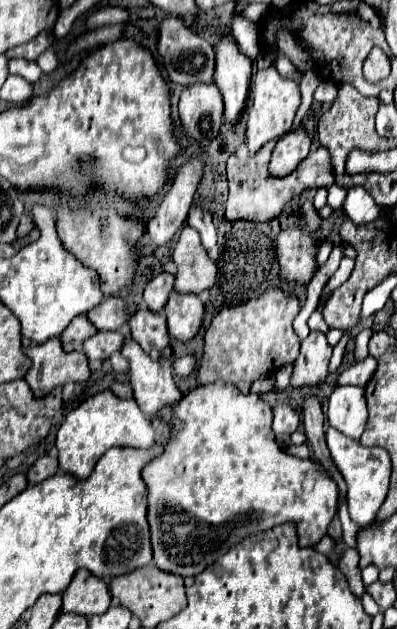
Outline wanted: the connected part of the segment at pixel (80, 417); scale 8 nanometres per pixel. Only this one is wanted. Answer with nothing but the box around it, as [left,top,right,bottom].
[56,390,158,478]

